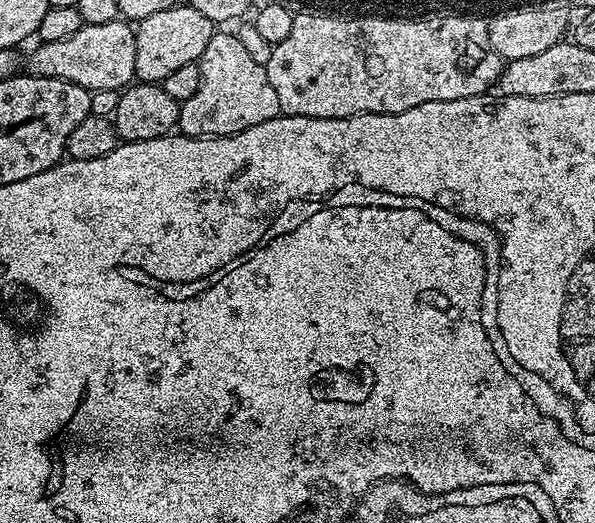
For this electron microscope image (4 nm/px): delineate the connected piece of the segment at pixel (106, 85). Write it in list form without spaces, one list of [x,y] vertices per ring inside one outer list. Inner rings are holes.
[[[127,21],[110,24],[85,24],[67,40],[40,42],[32,55],[27,55],[26,66],[31,73],[43,78],[66,80],[78,84],[89,92],[94,90],[123,91],[136,78],[134,52],[136,31]]]

